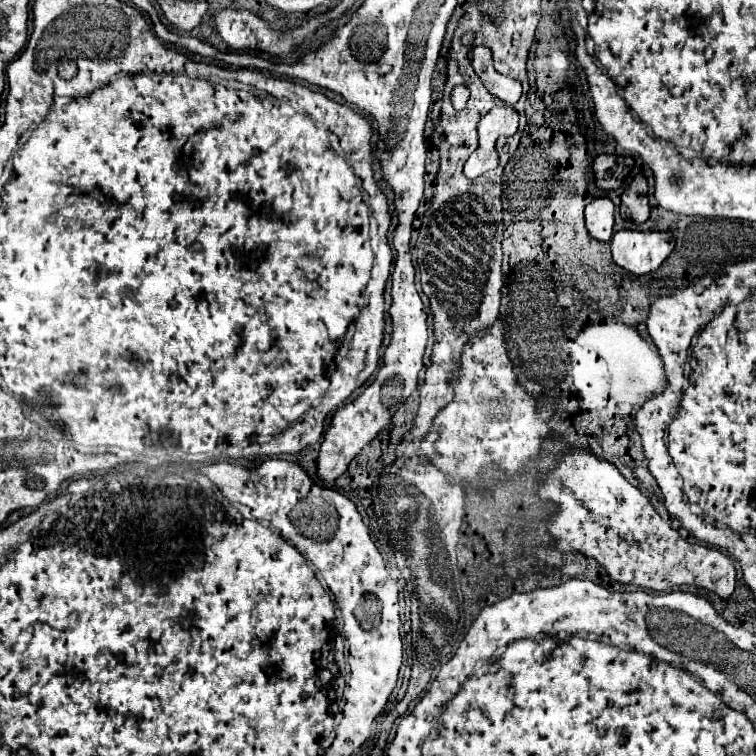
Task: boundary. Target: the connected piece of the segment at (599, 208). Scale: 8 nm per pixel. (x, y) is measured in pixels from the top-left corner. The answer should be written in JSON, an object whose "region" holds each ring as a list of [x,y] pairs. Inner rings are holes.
{"region":[[[595,198],[585,208],[585,222],[589,234],[597,240],[609,242],[613,236],[613,214],[615,214],[615,206],[609,198]]]}

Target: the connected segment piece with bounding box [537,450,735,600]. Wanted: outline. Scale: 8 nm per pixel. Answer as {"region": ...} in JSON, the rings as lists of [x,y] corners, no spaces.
{"region":[[[587,450],[563,454],[559,466],[549,472],[537,494],[559,506],[559,512],[549,520],[549,532],[555,538],[551,548],[595,558],[621,584],[643,586],[653,592],[689,584],[717,592],[723,600],[735,590],[735,566],[727,554],[687,542],[611,462],[595,458]]]}

